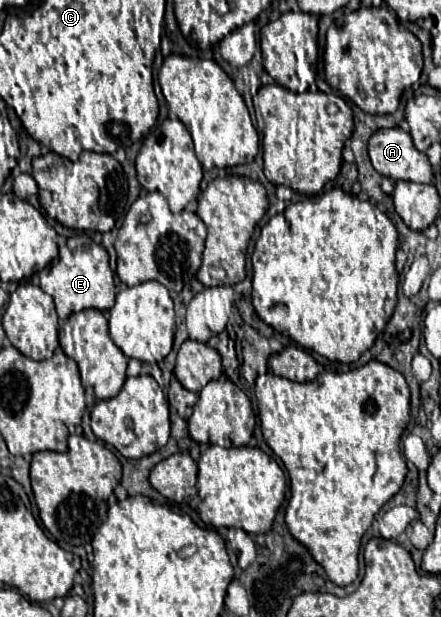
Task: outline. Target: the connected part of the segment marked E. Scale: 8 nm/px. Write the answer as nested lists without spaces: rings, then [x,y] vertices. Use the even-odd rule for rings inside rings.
[[[79,233],[75,237],[69,237],[65,245],[59,249],[59,257],[39,271],[41,289],[53,297],[59,323],[63,325],[71,313],[83,311],[83,309],[111,309],[115,303],[115,281],[113,271],[109,267],[109,255],[107,251],[97,245],[91,237],[85,233]]]

